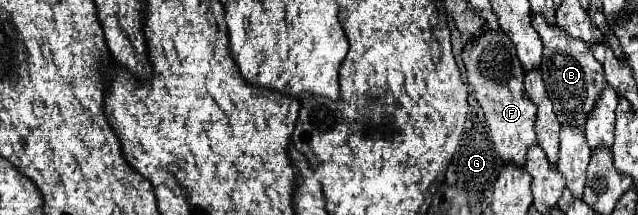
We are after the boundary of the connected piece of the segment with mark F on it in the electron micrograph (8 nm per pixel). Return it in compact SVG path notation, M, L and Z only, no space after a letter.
M486 29L480 37L474 37L464 45L460 57L466 65L468 83L474 87L474 97L478 99L490 127L490 137L494 141L496 153L504 163L514 161L516 165L524 165L528 147L538 143L534 133L536 105L524 91L524 69L516 57L512 41L508 41L508 35L502 29L498 29L496 33Z

